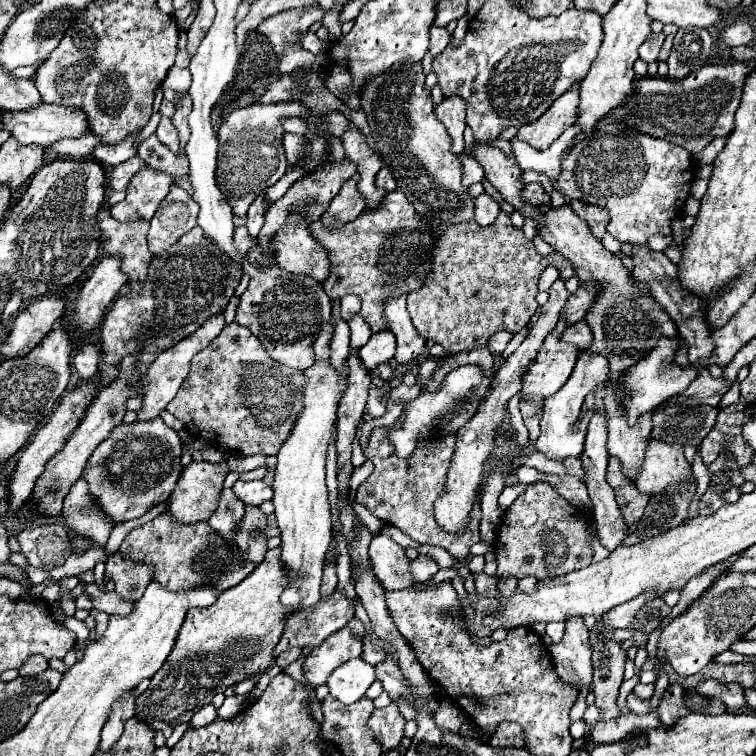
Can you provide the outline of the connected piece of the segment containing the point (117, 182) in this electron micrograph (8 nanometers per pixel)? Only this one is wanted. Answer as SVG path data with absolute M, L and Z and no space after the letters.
M134 156L132 160L112 168L112 174L110 174L110 188L112 190L126 190L126 186L130 184L130 180L134 178L136 172L140 172L142 168L146 166L146 162L138 156Z

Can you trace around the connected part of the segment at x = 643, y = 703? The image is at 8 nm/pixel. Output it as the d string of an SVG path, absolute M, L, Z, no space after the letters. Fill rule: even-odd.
M632 692L628 694L628 698L626 698L626 706L630 708L630 712L634 712L634 714L648 714L648 700L640 700L640 698L636 698L636 696L632 696Z

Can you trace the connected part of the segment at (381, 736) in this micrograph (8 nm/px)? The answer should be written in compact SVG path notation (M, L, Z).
M396 704L374 710L372 718L368 720L368 728L376 734L384 752L400 746L400 740L404 736L404 724L406 718L400 714Z

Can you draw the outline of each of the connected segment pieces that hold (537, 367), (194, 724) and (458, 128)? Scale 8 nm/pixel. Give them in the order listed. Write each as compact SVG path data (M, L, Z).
M560 316L556 330L544 340L532 368L528 368L528 376L524 376L522 394L542 394L546 398L566 384L578 358L578 348L560 340L566 326L566 318Z
M208 704L208 706L200 708L200 710L198 710L196 714L194 714L194 718L190 720L190 728L198 728L198 726L206 726L206 724L214 722L214 720L216 720L216 716L218 716L216 708L214 708L212 704Z
M444 96L444 100L436 106L438 120L446 126L452 138L452 152L464 152L462 132L466 128L466 102L460 96Z

